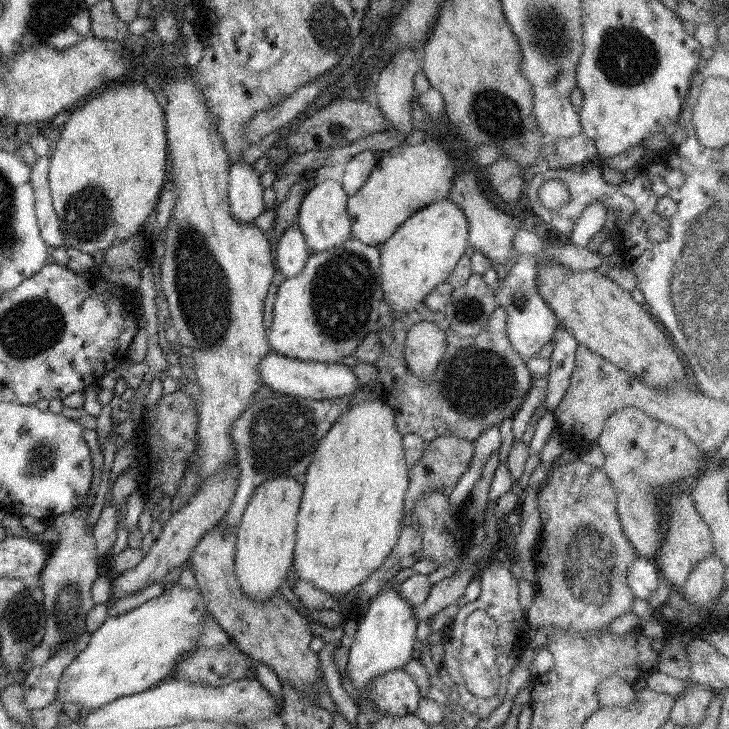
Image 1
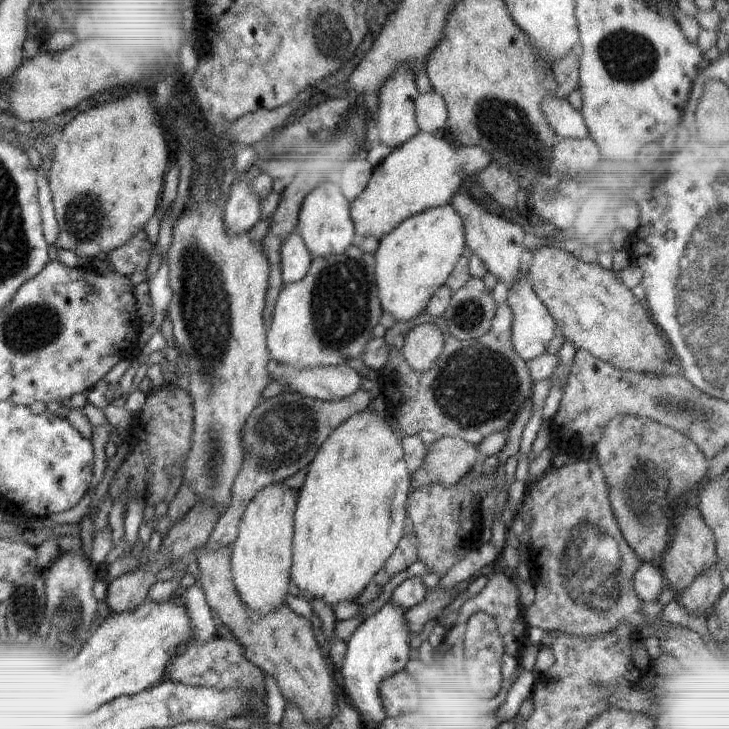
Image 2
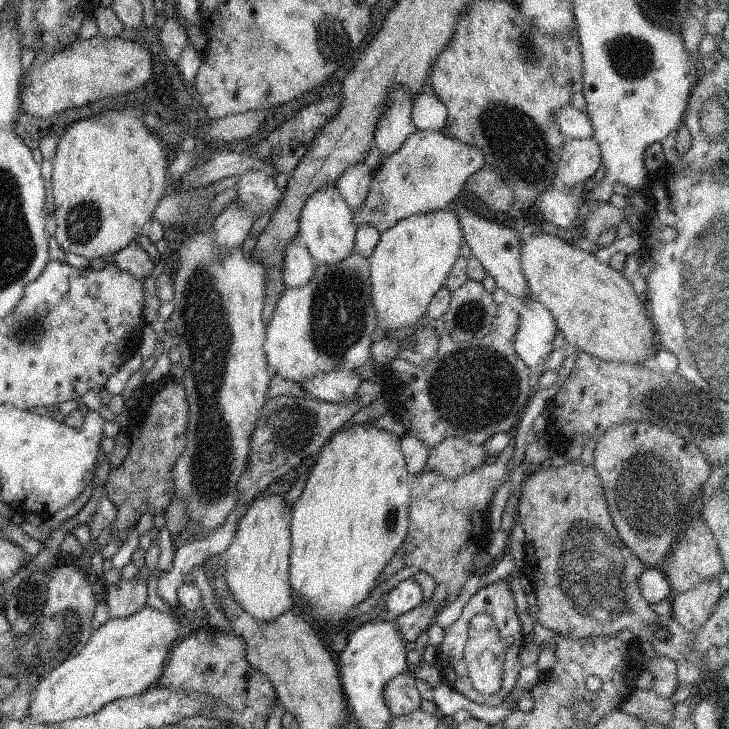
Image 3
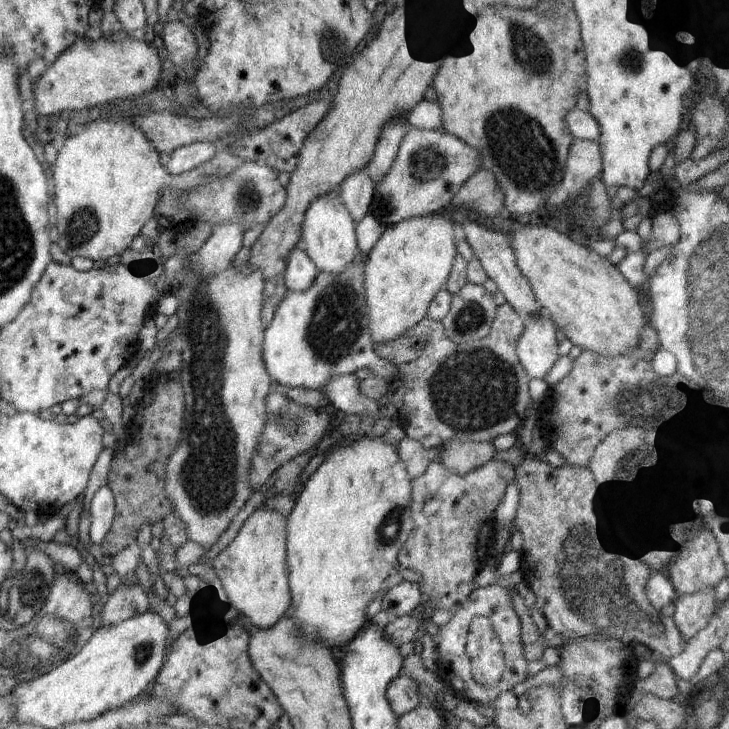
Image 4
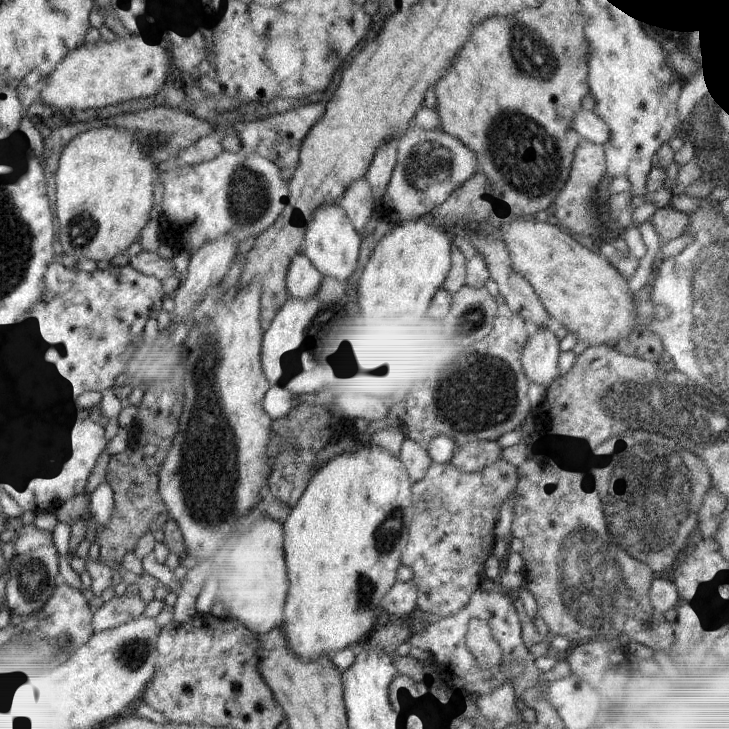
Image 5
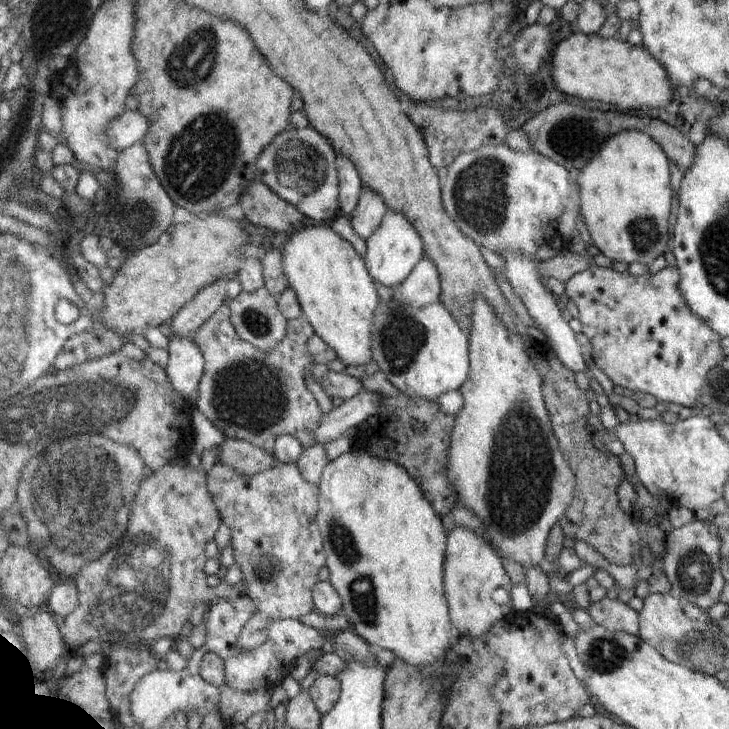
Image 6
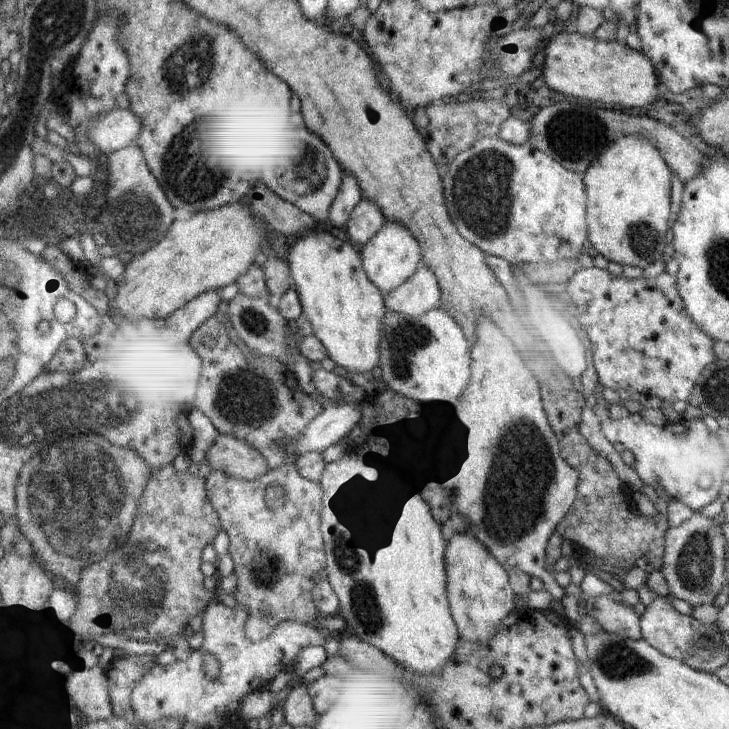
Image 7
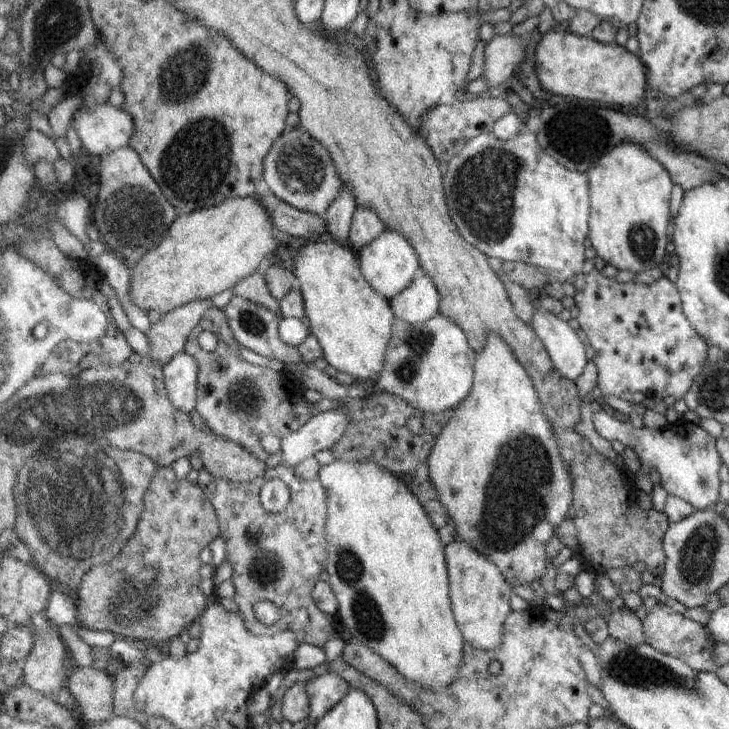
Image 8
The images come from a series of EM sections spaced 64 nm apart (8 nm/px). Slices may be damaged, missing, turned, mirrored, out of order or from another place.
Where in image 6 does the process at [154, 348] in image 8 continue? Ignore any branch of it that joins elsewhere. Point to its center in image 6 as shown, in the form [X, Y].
[210, 299]

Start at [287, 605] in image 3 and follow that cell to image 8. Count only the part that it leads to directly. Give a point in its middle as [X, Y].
[480, 598]

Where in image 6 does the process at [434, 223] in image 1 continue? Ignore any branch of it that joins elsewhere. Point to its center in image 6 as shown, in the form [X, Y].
[330, 280]

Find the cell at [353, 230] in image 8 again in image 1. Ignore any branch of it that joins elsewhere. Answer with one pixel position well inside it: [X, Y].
[358, 170]

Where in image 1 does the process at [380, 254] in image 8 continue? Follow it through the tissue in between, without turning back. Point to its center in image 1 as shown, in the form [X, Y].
[324, 214]

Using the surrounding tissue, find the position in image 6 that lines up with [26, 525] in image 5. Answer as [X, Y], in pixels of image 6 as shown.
[702, 525]

